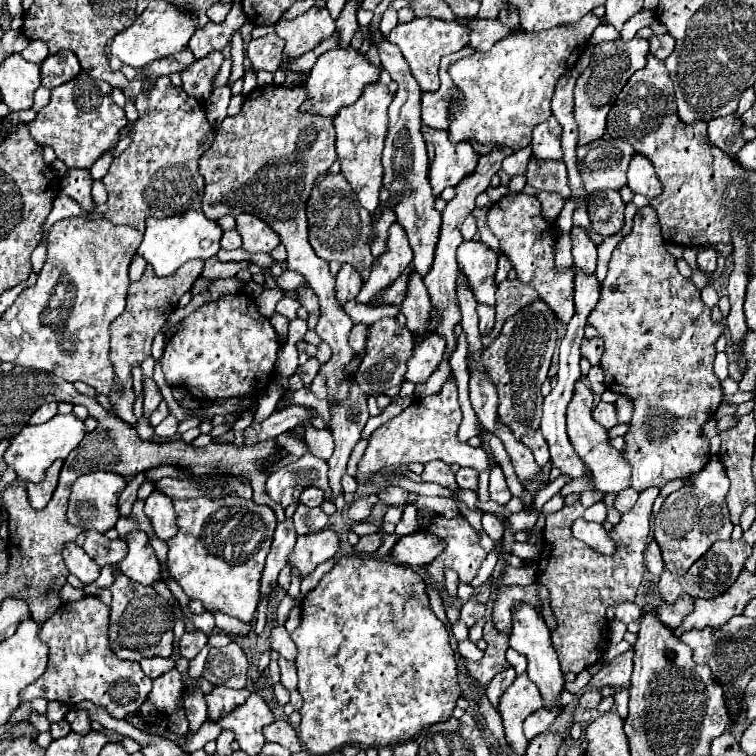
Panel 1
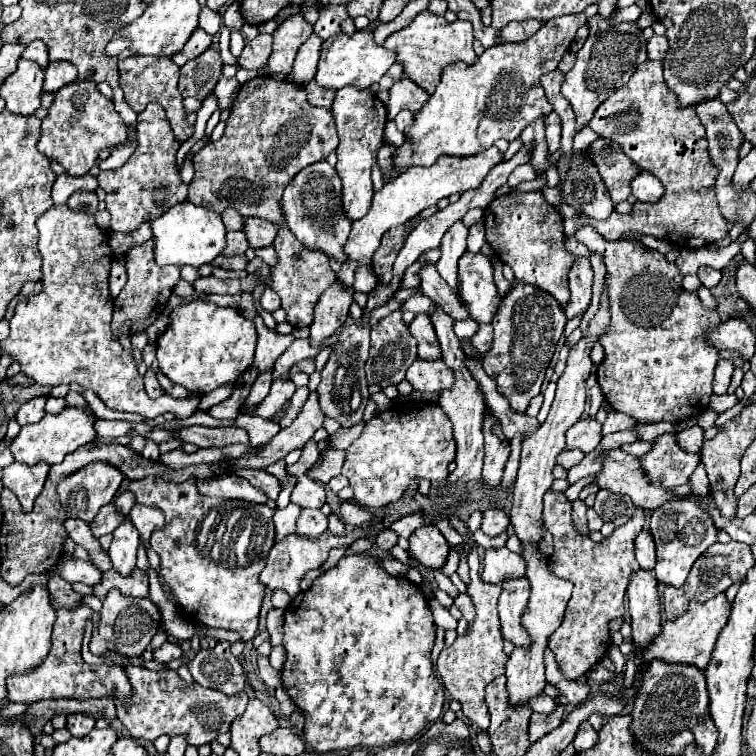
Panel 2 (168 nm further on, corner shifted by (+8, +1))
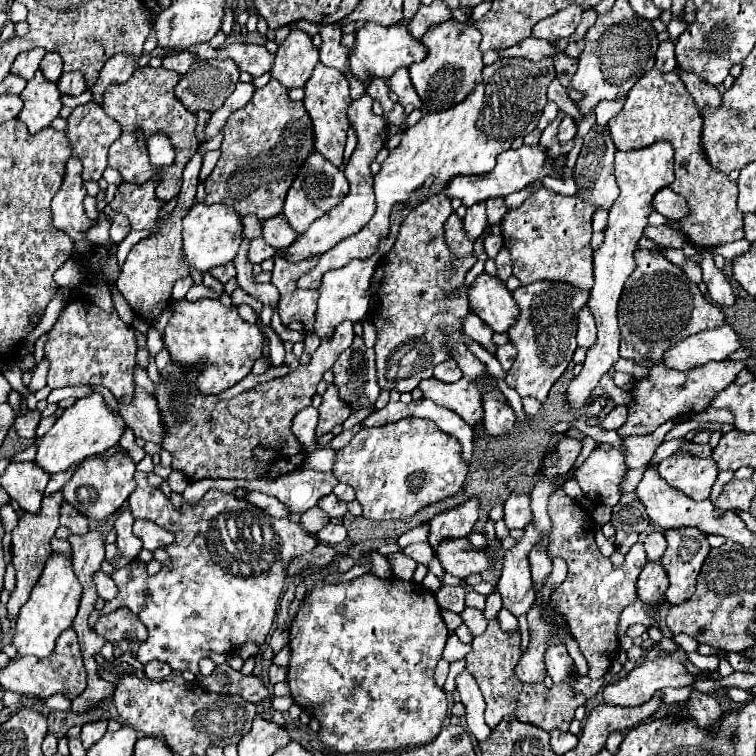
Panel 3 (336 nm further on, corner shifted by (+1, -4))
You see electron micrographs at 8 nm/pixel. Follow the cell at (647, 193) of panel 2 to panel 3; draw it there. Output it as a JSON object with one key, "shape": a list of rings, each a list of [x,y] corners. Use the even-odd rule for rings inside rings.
{"shape":[[[663,188],[659,192],[661,194],[653,198],[653,208],[659,214],[663,214],[667,218],[673,218],[673,220],[681,220],[681,218],[685,218],[689,214],[689,206],[687,206],[683,196],[675,194],[671,188]]]}

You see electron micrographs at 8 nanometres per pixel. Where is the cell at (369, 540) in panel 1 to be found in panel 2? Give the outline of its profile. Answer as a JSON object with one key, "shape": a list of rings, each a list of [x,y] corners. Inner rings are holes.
{"shape":[[[386,529],[386,531],[382,531],[382,533],[376,535],[374,545],[376,545],[378,549],[382,549],[382,551],[388,551],[392,545],[396,545],[396,539],[398,539],[398,535],[396,535],[392,529]]]}

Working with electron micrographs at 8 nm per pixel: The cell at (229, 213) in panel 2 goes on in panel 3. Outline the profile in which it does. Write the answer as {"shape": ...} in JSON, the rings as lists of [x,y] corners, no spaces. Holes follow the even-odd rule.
{"shape":[[[255,214],[245,216],[243,218],[243,234],[245,234],[245,238],[249,238],[249,240],[261,238],[261,226],[263,226],[263,222]]]}

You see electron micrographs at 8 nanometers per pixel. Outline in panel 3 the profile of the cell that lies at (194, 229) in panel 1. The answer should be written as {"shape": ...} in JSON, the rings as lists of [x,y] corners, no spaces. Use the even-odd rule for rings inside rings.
{"shape":[[[195,204],[187,218],[183,218],[183,252],[189,266],[207,272],[213,266],[231,262],[237,256],[243,240],[241,216],[227,204]]]}

